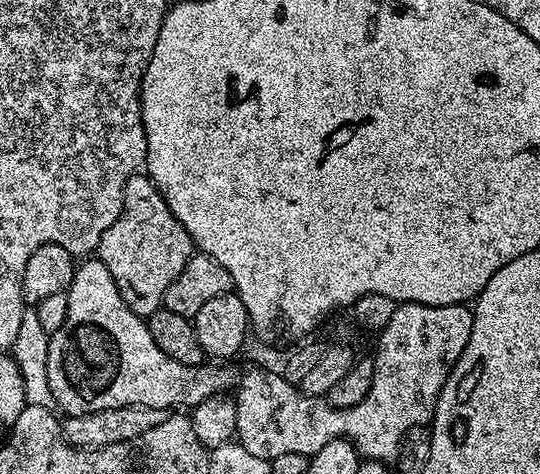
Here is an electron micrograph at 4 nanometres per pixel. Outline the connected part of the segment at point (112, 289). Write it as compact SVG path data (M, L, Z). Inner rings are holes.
M88 258L77 267L68 287L70 310L61 329L48 337L48 361L46 370L50 378L50 390L55 407L68 416L85 416L98 410L121 408L124 404L137 404L147 408L166 408L180 410L183 404L195 406L214 395L227 393L228 387L236 380L232 366L208 368L207 363L186 366L158 350L158 342L150 338L147 323L126 306L110 270L106 270L99 258Z

